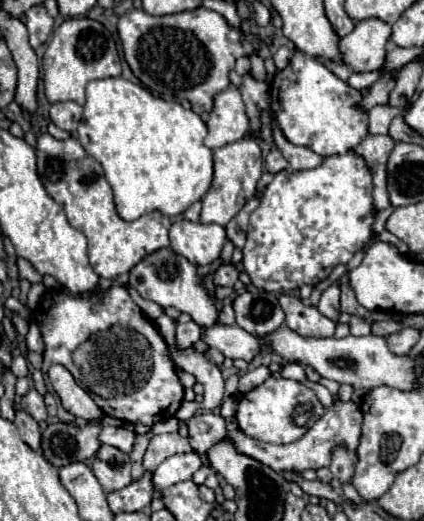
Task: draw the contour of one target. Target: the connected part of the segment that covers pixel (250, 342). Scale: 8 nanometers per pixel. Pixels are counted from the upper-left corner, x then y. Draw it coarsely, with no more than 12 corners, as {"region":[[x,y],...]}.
{"region":[[215,325],[203,341],[229,359],[253,361],[261,341],[237,325]]}

